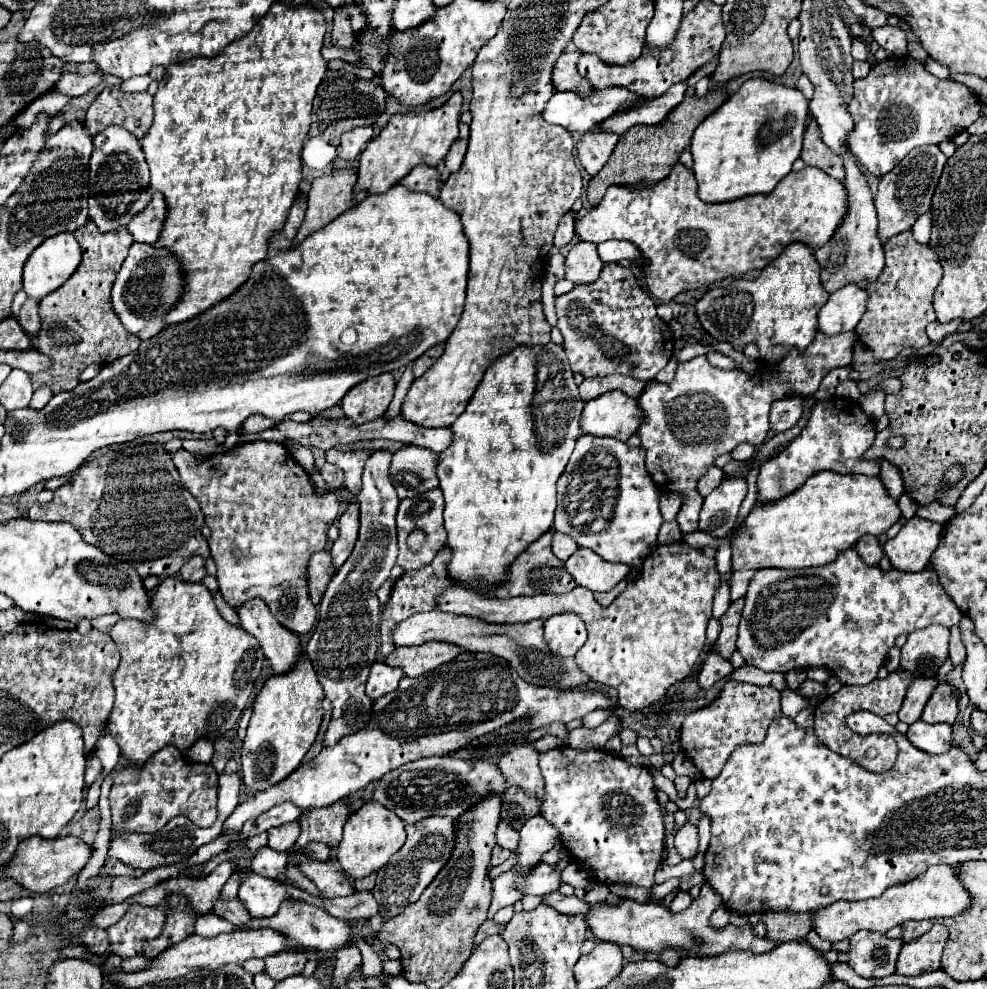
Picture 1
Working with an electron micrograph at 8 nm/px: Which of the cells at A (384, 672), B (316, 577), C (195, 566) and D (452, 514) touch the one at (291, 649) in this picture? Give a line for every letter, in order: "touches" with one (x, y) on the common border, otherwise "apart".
A: apart
B: apart
C: apart
D: apart

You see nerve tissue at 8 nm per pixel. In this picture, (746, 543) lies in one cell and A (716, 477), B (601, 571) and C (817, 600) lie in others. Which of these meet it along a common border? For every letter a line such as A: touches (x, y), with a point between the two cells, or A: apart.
A: apart
B: apart
C: touches (794, 568)

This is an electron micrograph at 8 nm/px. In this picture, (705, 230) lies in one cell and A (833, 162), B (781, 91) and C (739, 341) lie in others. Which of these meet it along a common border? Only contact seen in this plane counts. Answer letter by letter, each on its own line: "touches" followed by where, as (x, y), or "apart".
A: touches (824, 171)
B: touches (735, 198)
C: touches (785, 246)

